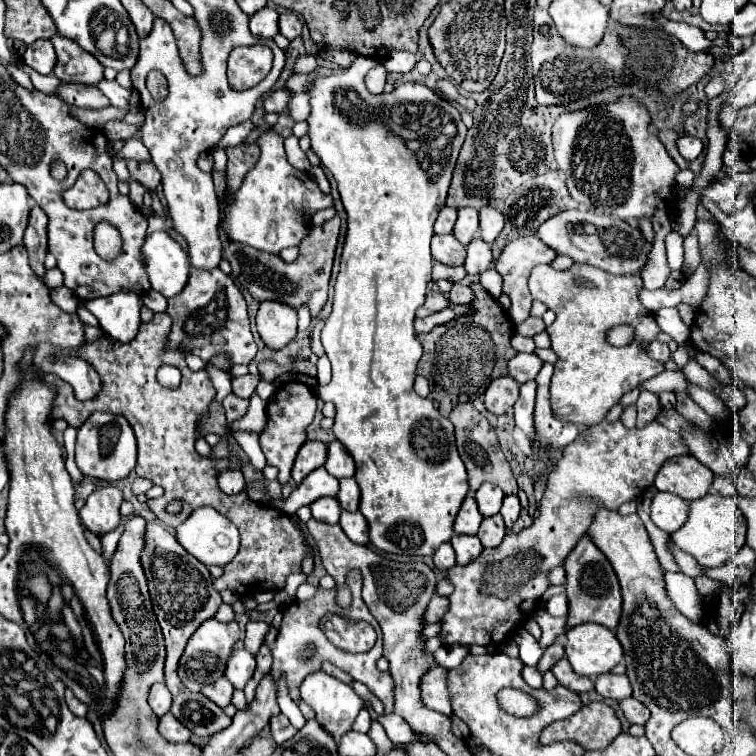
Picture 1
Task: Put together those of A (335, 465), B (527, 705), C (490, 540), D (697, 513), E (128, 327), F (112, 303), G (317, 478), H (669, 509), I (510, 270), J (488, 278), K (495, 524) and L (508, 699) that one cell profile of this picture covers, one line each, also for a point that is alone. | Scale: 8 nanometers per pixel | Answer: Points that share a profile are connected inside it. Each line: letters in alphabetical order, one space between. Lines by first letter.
A
B L
C K
D
E F
G
H
I
J

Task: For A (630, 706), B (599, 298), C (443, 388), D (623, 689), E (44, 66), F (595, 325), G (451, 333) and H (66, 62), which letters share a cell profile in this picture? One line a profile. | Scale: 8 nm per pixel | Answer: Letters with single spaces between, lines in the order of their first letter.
A
B F
C G
D
E
H

